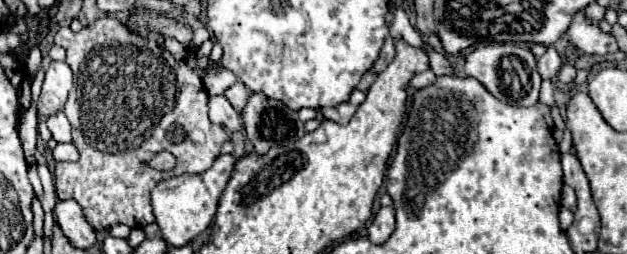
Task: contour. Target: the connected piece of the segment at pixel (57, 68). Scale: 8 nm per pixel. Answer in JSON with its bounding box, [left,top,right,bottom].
[37,62,73,116]

